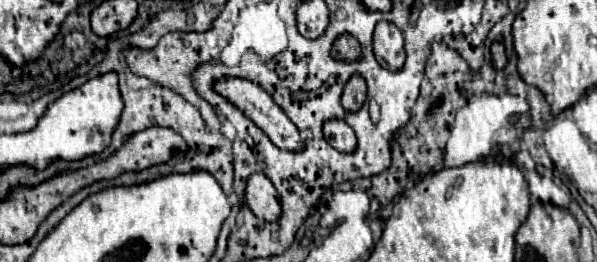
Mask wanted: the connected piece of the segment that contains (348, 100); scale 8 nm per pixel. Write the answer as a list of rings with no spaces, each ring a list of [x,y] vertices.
[[[353,76],[347,84],[345,84],[345,90],[343,90],[343,98],[341,98],[341,104],[347,112],[357,112],[363,102],[365,102],[365,96],[367,94],[367,86],[365,86],[365,80],[361,76]]]

